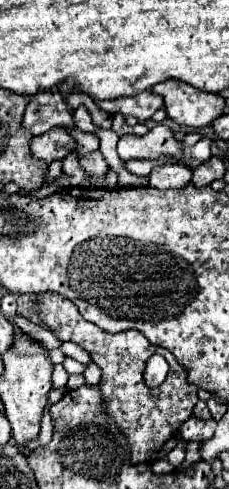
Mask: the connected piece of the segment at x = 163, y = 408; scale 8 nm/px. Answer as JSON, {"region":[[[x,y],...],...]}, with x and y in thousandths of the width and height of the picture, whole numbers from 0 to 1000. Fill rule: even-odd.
{"region":[[[214,597],[179,601],[170,646],[240,679],[240,687],[266,687],[275,699],[301,695],[371,712],[397,724],[406,740],[441,753],[450,773],[432,789],[441,789],[441,806],[459,810],[459,838],[476,843],[476,851],[502,855],[528,883],[563,896],[581,949],[651,945],[659,928],[694,920],[817,855],[834,855],[843,830],[869,818],[860,789],[834,789],[817,781],[808,757],[764,740],[764,728],[747,720],[729,720],[703,708],[651,703],[651,695],[633,695],[616,679],[581,679],[581,675],[546,675],[520,683],[450,679],[415,663],[362,654],[362,646],[310,622],[310,613],[266,609],[249,601],[214,601]],[[668,724],[721,728],[721,736],[738,740],[738,765],[703,789],[642,793],[624,777],[624,757]]]}

